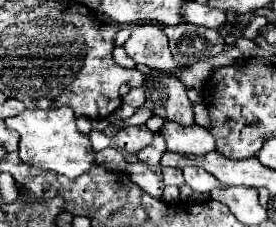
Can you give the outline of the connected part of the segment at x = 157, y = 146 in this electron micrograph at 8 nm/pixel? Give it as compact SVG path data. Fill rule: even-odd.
M155 135L155 139L151 141L151 145L149 147L143 147L139 153L137 153L137 159L141 161L141 163L147 163L147 165L151 165L151 167L155 167L155 165L159 165L159 159L161 159L161 155L165 153L165 139L161 139L161 135Z

